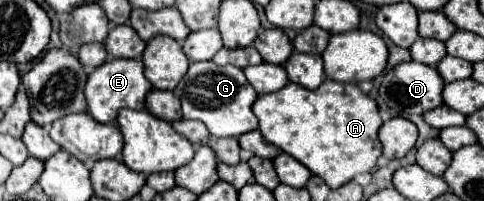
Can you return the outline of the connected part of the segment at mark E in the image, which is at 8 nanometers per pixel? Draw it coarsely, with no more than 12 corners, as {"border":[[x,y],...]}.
{"border":[[110,58],[88,74],[88,114],[116,122],[142,110],[142,60]]}

